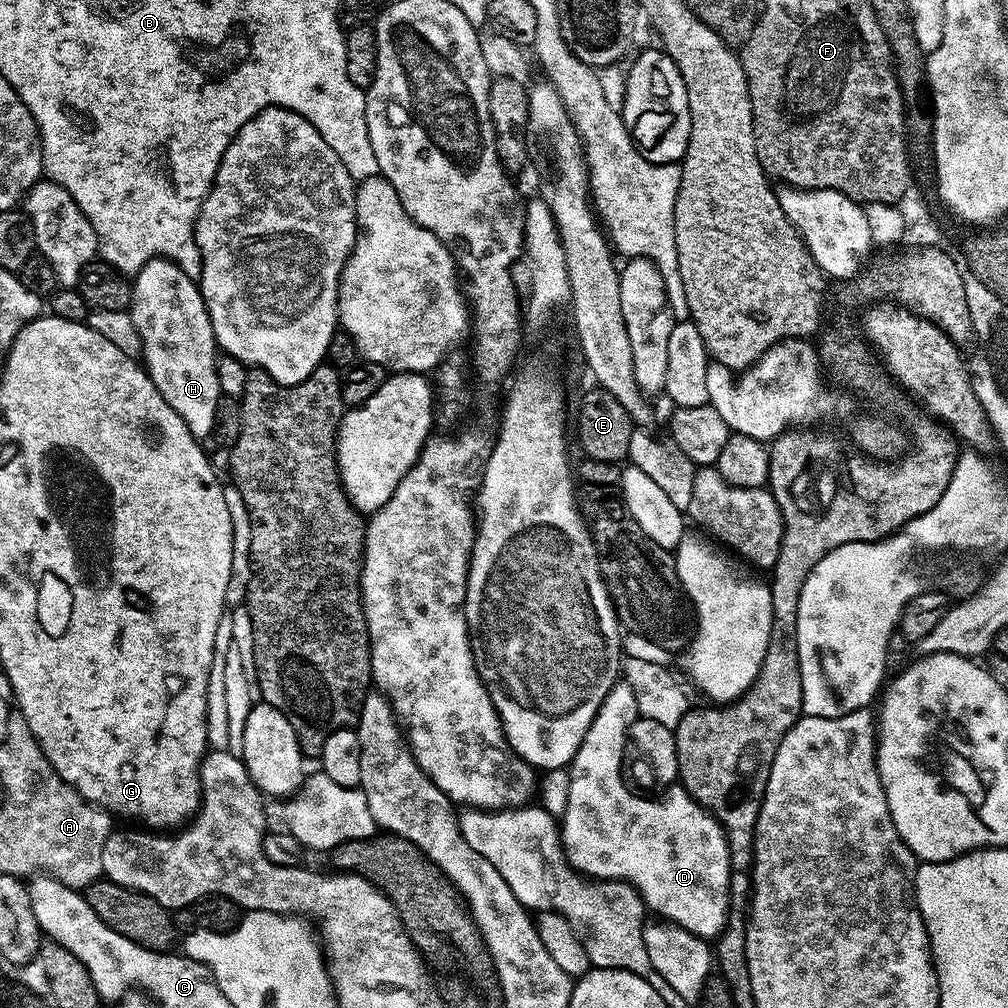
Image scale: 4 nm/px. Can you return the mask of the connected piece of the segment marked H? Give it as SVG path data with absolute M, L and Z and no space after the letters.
M152 260L141 272L136 273L134 277L134 296L135 299L133 299L132 302L130 315L144 343L143 359L145 361L148 360L148 364L146 363L147 371L150 373L152 379L155 380L158 390L164 395L166 402L170 402L172 409L184 419L186 426L192 431L193 436L197 438L211 437L216 431L216 411L222 399L222 393L220 393L220 372L216 369L218 345L216 342L216 335L214 334L214 326L210 322L210 314L206 310L206 302L204 301L203 294L199 290L197 281L191 280L191 278L176 264L173 264L171 260Z

